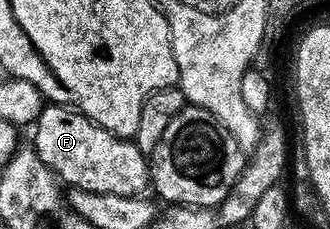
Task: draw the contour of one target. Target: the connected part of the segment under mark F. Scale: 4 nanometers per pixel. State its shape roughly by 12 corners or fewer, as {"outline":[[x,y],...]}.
{"outline":[[46,105],[33,150],[62,184],[141,195],[151,163],[80,109]]}

